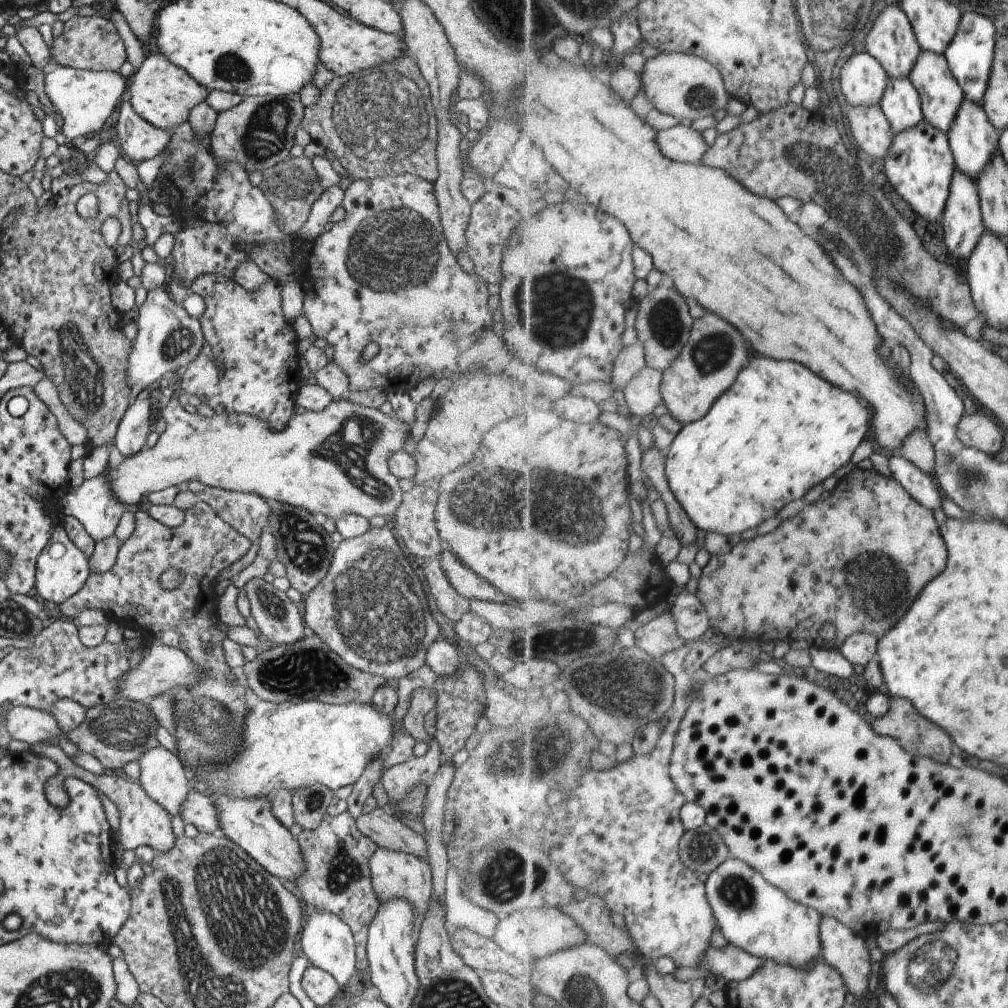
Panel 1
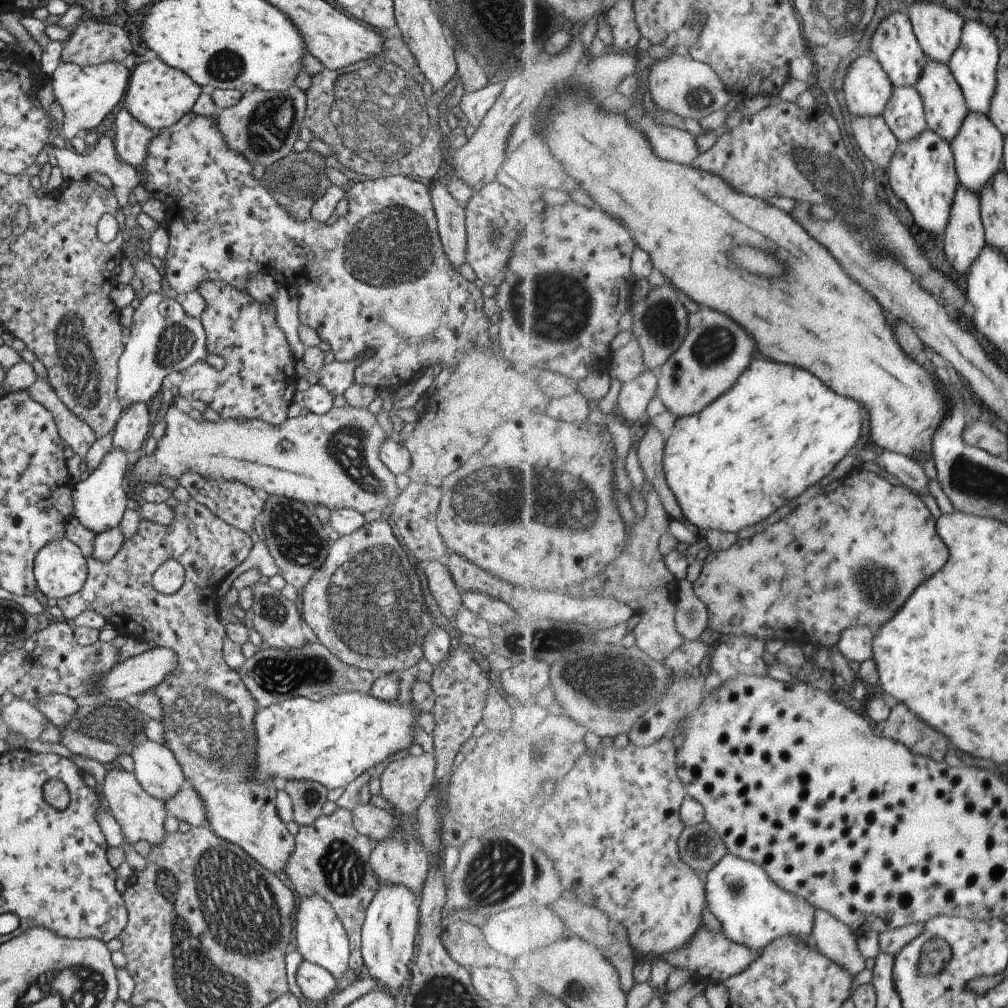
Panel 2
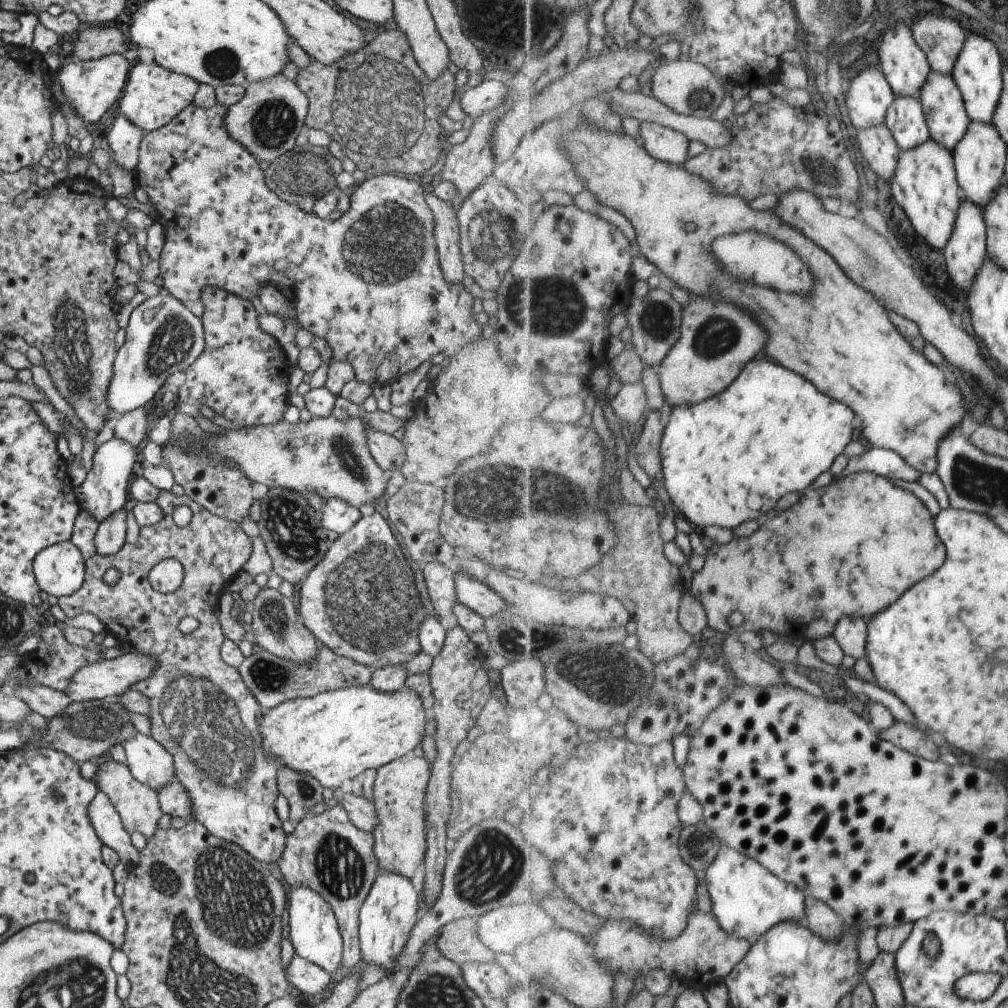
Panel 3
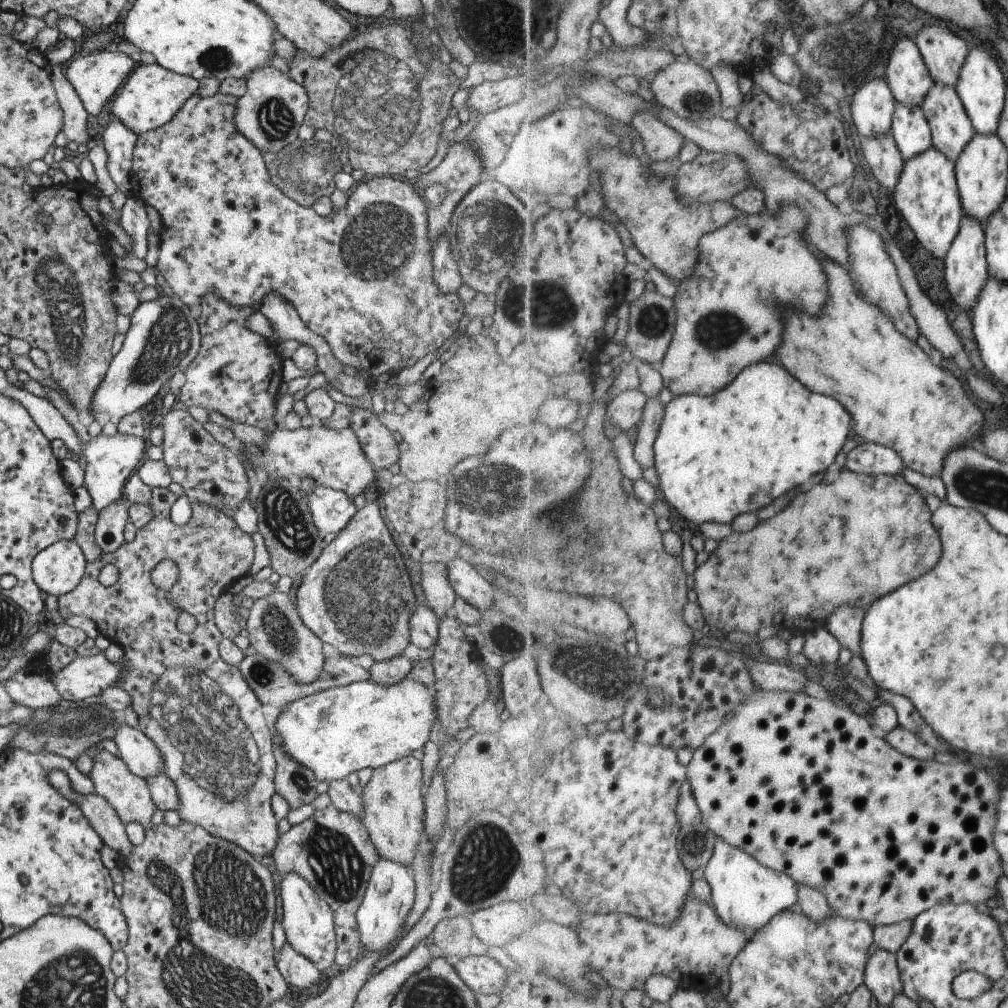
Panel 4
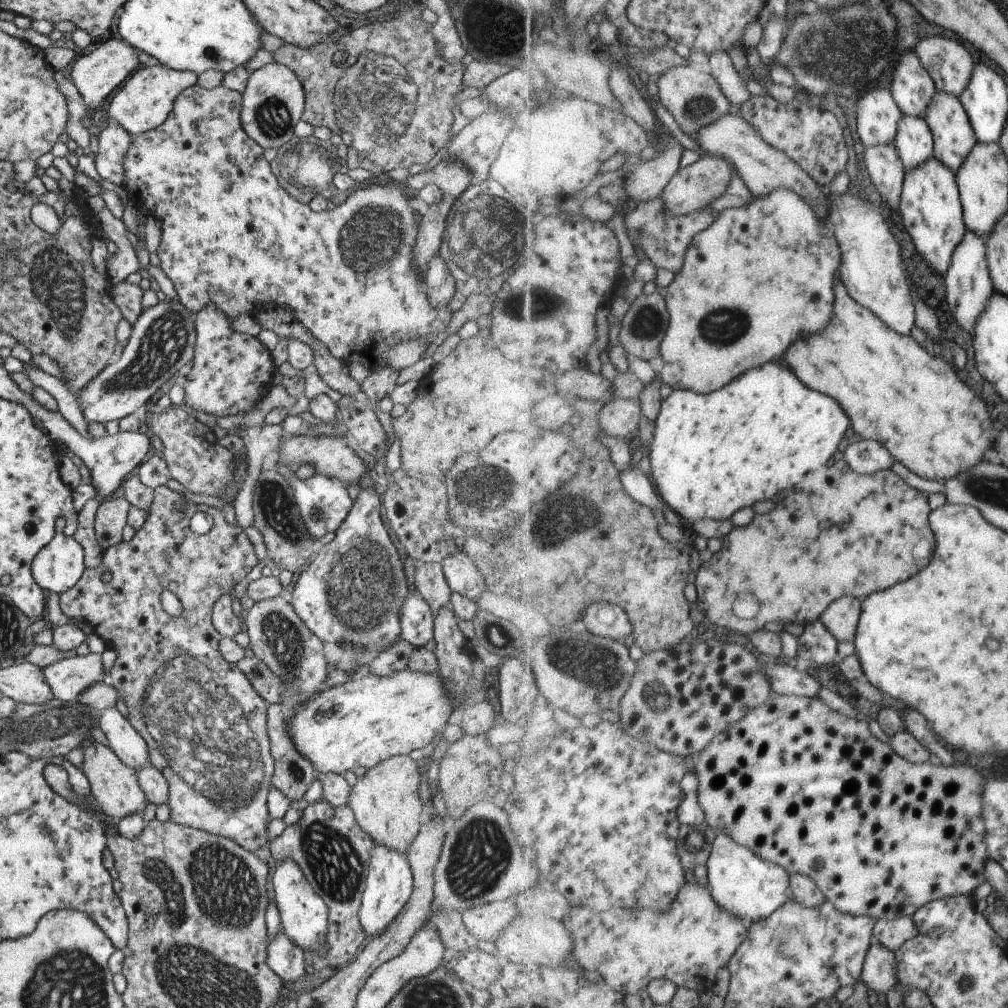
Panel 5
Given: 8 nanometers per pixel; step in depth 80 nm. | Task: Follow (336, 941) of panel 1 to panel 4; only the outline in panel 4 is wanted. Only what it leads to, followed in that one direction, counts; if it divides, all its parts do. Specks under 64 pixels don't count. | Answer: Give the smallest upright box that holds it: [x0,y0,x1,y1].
[279,873,336,972]

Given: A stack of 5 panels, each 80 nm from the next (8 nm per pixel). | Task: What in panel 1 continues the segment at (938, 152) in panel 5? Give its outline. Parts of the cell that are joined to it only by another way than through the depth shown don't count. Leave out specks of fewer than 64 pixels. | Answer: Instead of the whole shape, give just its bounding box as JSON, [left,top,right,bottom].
[908,51,966,134]

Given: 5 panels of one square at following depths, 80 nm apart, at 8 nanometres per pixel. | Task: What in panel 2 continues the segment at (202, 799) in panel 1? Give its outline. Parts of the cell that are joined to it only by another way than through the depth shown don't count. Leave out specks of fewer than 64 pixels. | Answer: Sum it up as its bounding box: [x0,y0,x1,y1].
[164,784,209,829]

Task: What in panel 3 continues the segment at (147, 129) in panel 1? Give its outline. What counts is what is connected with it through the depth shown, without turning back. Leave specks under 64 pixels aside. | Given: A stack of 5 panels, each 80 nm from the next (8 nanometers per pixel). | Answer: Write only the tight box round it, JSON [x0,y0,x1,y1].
[104,113,145,171]

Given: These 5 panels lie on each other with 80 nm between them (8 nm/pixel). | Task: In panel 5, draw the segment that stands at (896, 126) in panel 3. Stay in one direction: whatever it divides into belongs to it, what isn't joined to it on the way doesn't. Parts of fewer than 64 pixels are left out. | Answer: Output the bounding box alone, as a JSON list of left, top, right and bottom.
[894,114,934,171]

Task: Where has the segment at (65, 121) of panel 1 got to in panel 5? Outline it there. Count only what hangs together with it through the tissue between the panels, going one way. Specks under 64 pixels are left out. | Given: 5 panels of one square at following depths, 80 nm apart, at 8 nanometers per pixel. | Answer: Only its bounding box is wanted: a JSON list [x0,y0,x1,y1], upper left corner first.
[69,35,140,110]

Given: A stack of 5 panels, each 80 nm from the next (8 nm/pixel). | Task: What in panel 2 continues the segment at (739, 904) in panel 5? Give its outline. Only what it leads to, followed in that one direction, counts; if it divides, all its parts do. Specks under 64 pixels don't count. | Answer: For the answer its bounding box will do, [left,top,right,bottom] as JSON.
[706,852,816,953]

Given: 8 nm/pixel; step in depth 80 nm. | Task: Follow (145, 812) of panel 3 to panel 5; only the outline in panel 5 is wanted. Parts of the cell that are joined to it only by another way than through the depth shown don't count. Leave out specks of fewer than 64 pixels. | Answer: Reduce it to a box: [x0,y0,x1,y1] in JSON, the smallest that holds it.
[80,743,146,821]

